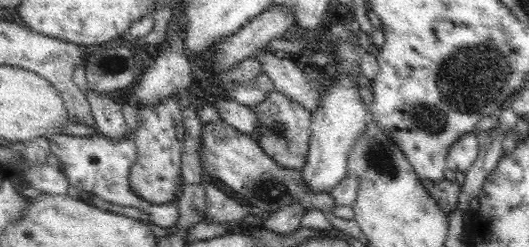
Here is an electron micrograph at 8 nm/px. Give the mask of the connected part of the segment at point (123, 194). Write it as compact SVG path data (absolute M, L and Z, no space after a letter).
M128 129L125 138L119 138L119 140L111 140L101 134L88 137L65 135L63 133L51 135L48 138L50 142L49 152L58 157L63 166L63 170L61 171L65 173L71 186L77 188L77 190L84 190L93 194L93 196L98 196L101 200L106 200L119 206L139 208L145 214L149 214L151 220L157 226L169 228L169 226L175 225L179 218L178 198L182 195L183 178L181 176L181 184L173 192L177 195L177 198L171 200L171 202L156 205L141 199L141 197L137 197L129 189L129 181L127 181L129 168L131 168L131 164L136 159L136 140L134 138L135 134L128 132Z

